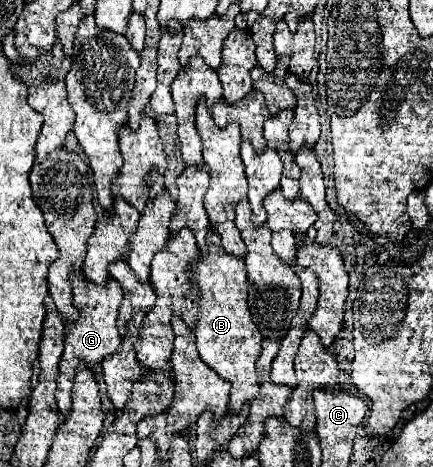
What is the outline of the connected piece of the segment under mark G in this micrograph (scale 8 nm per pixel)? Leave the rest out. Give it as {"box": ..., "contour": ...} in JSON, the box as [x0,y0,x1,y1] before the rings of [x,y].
{"box":[56,274,124,420],"contour":[[[74,274],[74,304],[80,308],[82,316],[76,322],[66,324],[66,334],[64,334],[64,354],[60,360],[60,374],[58,374],[58,390],[56,390],[56,400],[58,400],[58,410],[62,414],[62,420],[70,416],[72,410],[72,382],[76,378],[76,372],[80,366],[86,366],[88,370],[94,370],[104,362],[106,356],[120,352],[120,334],[118,334],[118,314],[120,314],[120,304],[124,300],[124,292],[118,286],[114,278],[106,286],[92,284],[86,280],[82,274]]]}

